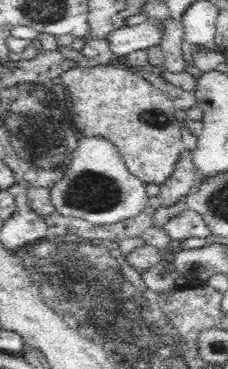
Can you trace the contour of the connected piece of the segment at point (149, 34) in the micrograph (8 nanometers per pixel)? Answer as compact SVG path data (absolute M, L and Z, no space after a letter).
M147 20L139 25L111 31L107 39L111 54L126 57L129 53L158 45L162 39L162 24L158 20Z

